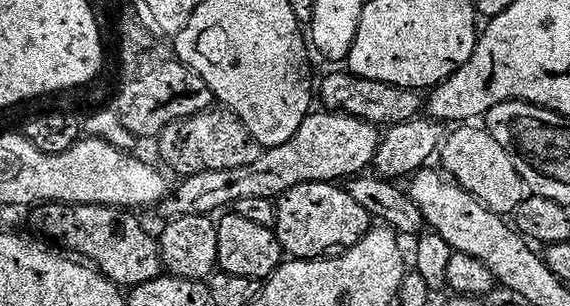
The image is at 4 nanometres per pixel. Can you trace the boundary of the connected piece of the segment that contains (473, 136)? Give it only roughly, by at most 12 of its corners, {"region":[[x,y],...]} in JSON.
{"region":[[461,125],[440,148],[448,178],[490,211],[527,197],[507,149]]}

